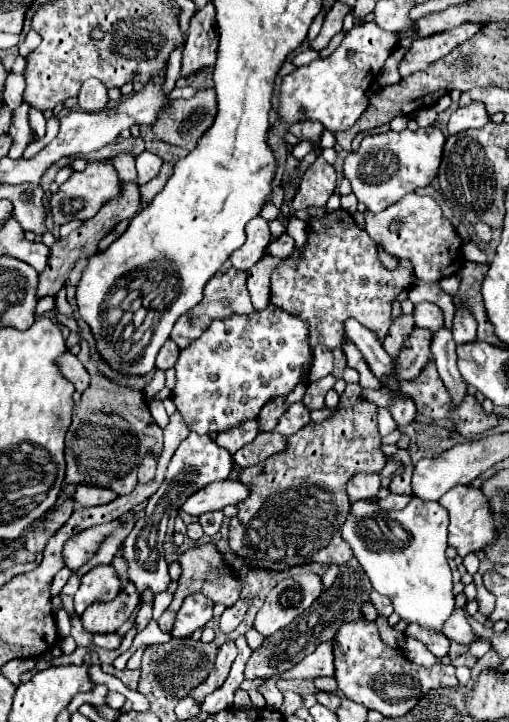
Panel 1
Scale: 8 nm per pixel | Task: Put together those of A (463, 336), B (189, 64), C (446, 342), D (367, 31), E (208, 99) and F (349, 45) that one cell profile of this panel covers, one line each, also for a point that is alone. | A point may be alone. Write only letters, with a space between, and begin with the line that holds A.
A
B
C
D F
E

